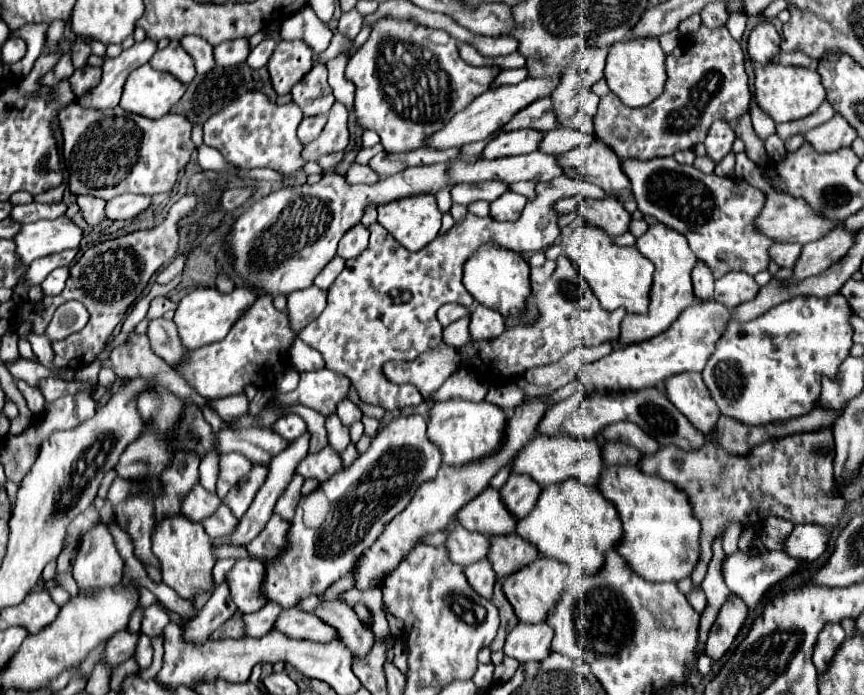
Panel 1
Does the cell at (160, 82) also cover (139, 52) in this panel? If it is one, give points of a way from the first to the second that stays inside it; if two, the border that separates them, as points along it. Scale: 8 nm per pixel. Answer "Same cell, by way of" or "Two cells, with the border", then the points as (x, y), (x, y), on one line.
Two cells, with the border (119, 106), (120, 99), (123, 93), (124, 83), (127, 81), (128, 75), (134, 69), (137, 69), (140, 65), (145, 65), (146, 63), (150, 62)

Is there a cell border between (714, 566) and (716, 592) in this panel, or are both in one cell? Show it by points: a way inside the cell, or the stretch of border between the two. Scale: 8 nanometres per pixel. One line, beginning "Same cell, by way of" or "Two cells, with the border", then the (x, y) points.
Same cell, by way of (714, 579)

